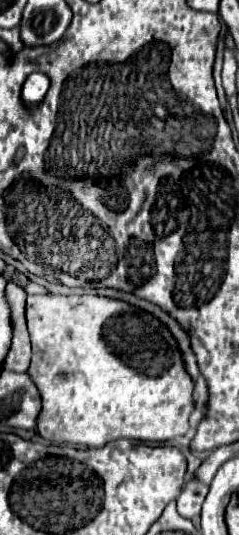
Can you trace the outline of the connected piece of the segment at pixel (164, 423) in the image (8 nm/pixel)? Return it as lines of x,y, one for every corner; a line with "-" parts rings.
31,295
27,297
27,327
29,327
29,337
33,345
33,357
31,365
25,371
33,383
37,385
37,391
41,395
41,411
37,417
35,431
53,443
77,443
77,445
87,445
87,447
103,447
109,441
117,439
137,439
137,441
171,441
179,435
185,435
189,429
189,415
193,411
193,381
185,373
181,353
177,349
177,343
173,341
171,333
161,325
155,317
151,317
145,311
139,311
123,301
107,299
107,297
97,297
97,295

